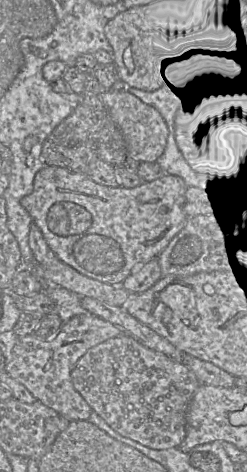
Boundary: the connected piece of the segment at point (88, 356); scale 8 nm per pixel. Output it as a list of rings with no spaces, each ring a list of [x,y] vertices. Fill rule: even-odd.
[[[128,334],[89,349],[71,372],[75,390],[114,431],[156,450],[178,448],[187,434],[187,413],[201,383],[182,363],[153,351]]]

